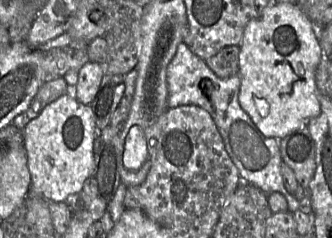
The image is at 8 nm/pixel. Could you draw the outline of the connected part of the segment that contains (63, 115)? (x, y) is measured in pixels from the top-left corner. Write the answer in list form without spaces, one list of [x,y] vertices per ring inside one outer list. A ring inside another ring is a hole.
[[[73,89],[73,95],[71,95],[70,93],[66,93],[60,96],[58,99],[48,104],[36,118],[32,119],[31,121],[27,123],[27,125],[24,127],[24,130],[23,130],[24,147],[26,150],[28,168],[31,175],[31,186],[32,186],[32,189],[37,194],[39,194],[48,202],[59,203],[59,202],[66,202],[67,200],[71,200],[72,198],[76,197],[81,192],[84,184],[89,179],[94,167],[93,147],[94,147],[94,141],[96,138],[96,129],[97,129],[97,126],[94,121],[94,115],[93,115],[91,107],[89,105],[83,105],[75,99],[74,89]]]

